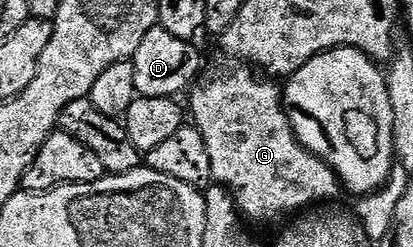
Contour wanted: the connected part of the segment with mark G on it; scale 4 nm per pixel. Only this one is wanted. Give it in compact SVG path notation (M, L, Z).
M234 65L231 71L208 80L203 87L195 86L189 92L188 115L194 118L191 119L192 125L200 137L204 137L204 145L208 148L211 180L217 186L225 187L234 199L235 208L254 223L274 223L315 205L333 204L330 202L340 198L344 192L344 184L333 169L294 138L294 129L288 122L288 111L284 106L283 88L274 83L277 82L263 77L249 65Z

